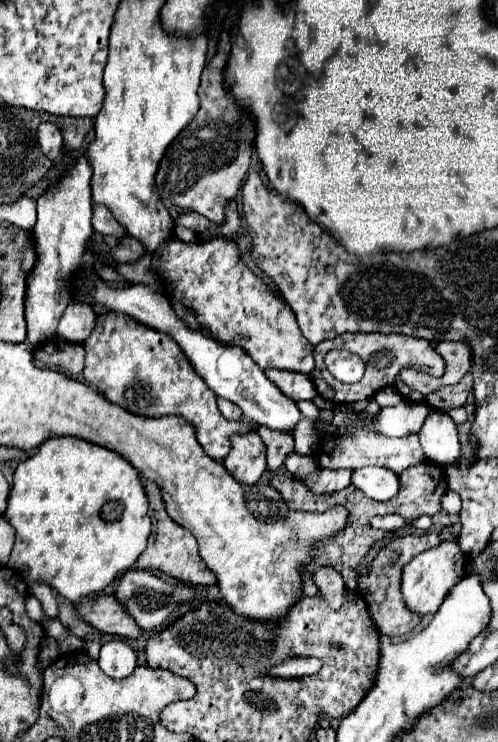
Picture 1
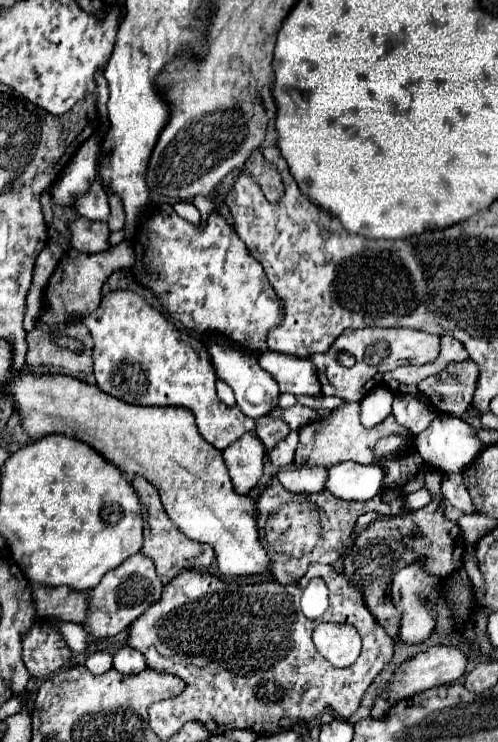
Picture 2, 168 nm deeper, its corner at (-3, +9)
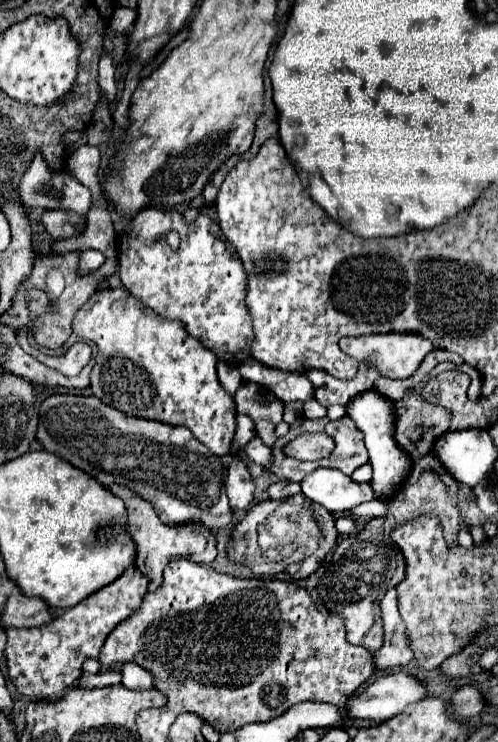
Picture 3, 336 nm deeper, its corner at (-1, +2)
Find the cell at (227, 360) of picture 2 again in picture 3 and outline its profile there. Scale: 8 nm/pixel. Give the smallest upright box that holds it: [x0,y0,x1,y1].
[234,415,254,451]

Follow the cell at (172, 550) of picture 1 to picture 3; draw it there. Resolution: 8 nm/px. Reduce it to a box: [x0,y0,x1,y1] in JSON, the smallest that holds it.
[110,485,216,591]

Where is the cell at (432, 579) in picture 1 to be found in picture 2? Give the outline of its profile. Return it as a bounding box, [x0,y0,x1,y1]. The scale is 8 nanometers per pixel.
[390,564,440,644]

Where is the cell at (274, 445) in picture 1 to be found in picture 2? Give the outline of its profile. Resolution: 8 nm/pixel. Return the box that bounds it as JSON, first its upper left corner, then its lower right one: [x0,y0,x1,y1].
[256,414,290,450]

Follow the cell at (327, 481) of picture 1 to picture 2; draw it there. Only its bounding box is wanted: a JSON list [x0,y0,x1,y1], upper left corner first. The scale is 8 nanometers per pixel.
[276,468,326,494]

